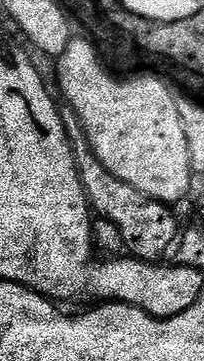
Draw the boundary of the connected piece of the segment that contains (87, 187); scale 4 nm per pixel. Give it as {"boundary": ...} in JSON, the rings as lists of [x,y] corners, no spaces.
{"boundary":[[[69,107],[64,108],[62,114],[67,138],[71,141],[71,150],[75,152],[77,171],[81,175],[83,190],[92,210],[102,220],[112,221],[117,231],[121,231],[124,250],[130,256],[138,257],[141,261],[158,262],[162,258],[159,256],[170,245],[172,248],[176,244],[181,232],[181,224],[179,225],[174,211],[171,210],[174,208],[170,204],[145,196],[141,191],[137,191],[137,187],[129,187],[129,183],[119,181],[117,175],[109,172],[97,159],[97,155],[91,149],[87,132],[83,130],[83,124],[79,121],[79,116]]]}

